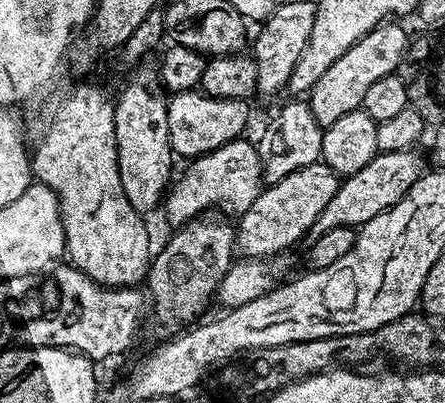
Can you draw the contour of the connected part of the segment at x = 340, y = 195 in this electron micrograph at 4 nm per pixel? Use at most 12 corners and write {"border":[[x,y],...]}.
{"border":[[418,151],[380,152],[340,183],[309,233],[360,229],[425,171]]}

